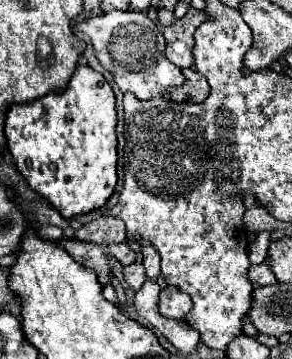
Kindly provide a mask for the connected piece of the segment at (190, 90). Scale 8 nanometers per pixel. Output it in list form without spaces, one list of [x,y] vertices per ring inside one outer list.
[[[192,68],[182,70],[182,74],[184,74],[186,82],[182,86],[168,88],[167,93],[170,100],[174,100],[174,102],[192,102],[192,104],[204,102],[208,98],[208,90],[210,90],[206,78],[202,74],[198,74],[196,70],[192,70]]]

